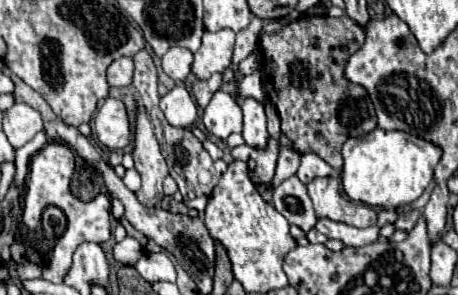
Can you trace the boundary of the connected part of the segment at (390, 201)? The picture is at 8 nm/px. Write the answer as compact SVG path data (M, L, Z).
M377 127L361 139L347 139L341 155L341 182L349 199L361 201L369 207L397 209L403 203L419 199L429 187L433 181L433 169L441 159L441 149L405 131L383 131Z

